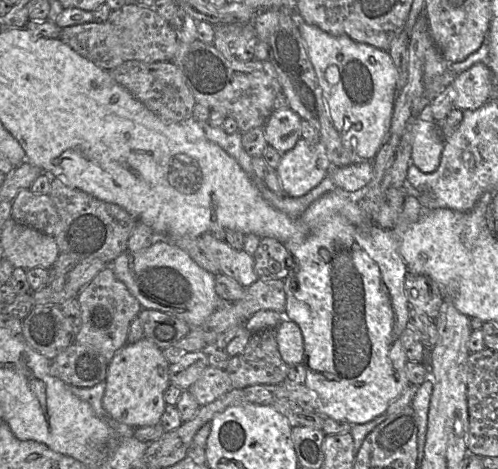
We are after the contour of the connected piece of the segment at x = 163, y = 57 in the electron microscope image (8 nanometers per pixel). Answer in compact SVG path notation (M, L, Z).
M127 4L110 13L103 23L83 23L61 29L59 39L98 67L111 70L126 61L171 61L178 49L178 40L170 23L153 7Z

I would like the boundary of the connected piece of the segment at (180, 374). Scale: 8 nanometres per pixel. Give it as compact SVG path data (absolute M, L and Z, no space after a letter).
M208 350L190 352L170 364L170 385L187 390L208 366Z

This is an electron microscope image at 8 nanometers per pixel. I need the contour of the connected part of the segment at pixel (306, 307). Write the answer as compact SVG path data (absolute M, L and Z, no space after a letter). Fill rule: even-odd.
M407 182L405 184L405 193L406 191L408 192L408 195L405 198L404 201L404 206L403 210L401 213L401 216L398 220L398 223L396 227L392 230L389 229L384 229L373 223L373 221L370 219L369 215L362 209L361 203L362 203L362 198L359 194L350 194L349 192L343 191L341 189L335 189L331 192L328 192L315 200L313 203L311 203L305 211L298 217L303 226L307 230L307 237L305 240L301 243L292 243L292 242L285 242L284 244L286 245L287 249L289 250L290 254L292 255L294 259L294 264L291 269L289 269L289 273L287 277L284 279L285 285L285 293L286 293L286 307L285 307L285 312L284 312L284 317L286 319L289 319L293 322L295 322L301 329L303 340L304 340L304 358L303 358L303 366L306 369L306 380L305 380L305 385L312 390L316 395L317 395L317 400L316 400L316 412L320 414L321 416L325 418L332 418L335 420L344 420L349 422L350 424L365 424L373 419L375 419L377 416L383 414L386 412L389 404L394 401L398 396L400 396L408 386L410 386L409 381L407 379L406 375L406 363L407 363L407 357L405 354L405 351L403 349L402 343L401 343L401 335L403 331L409 326L408 321L409 321L409 309L410 309L410 304L408 302L407 294L406 294L406 289L405 289L405 280L406 280L406 274L408 273L407 265L403 258L400 255L399 252L399 247L400 247L400 239L403 234L403 232L406 230L406 228L411 225L412 223L415 223L418 221L425 212L431 211L431 210L426 210L419 202L419 199L417 197L417 192L415 190L411 190L407 186Z

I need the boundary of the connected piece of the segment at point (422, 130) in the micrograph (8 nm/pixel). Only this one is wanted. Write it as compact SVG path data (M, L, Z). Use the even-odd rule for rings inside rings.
M416 117L410 123L410 127L411 163L424 173L435 171L439 166L445 141L437 123L429 117Z

